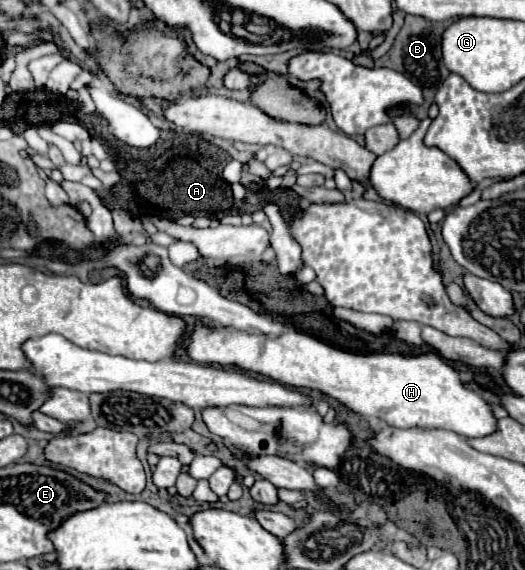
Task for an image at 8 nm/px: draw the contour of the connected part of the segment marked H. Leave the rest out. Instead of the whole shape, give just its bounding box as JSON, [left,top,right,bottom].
[184,325,498,439]

